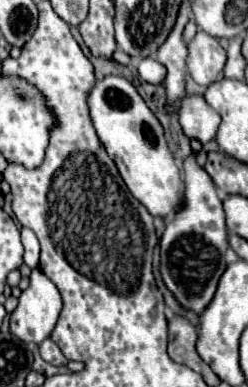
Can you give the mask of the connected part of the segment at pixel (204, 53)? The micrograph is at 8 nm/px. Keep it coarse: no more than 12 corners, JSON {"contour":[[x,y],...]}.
{"contour":[[197,31],[187,67],[195,83],[211,85],[227,55],[219,41]]}

